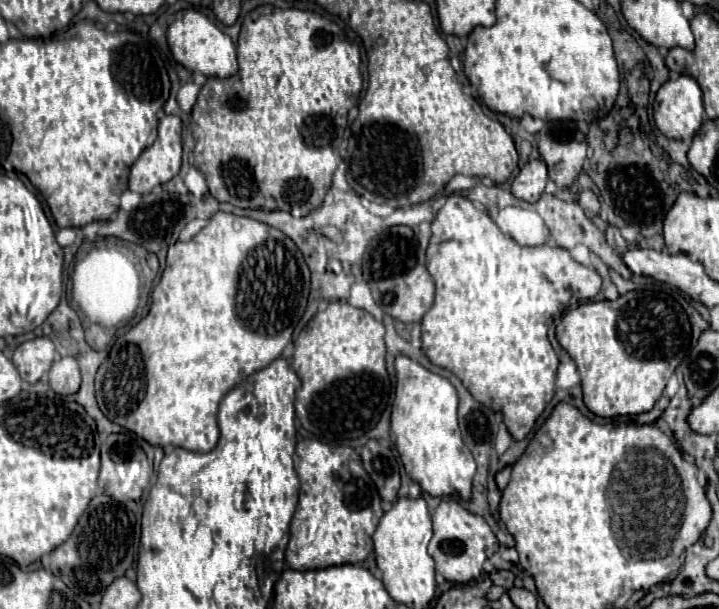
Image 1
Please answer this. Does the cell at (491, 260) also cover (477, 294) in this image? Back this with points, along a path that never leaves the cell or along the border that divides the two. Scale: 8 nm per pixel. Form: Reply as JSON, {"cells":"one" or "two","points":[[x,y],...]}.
{"cells":"one","points":[[487,289]]}

